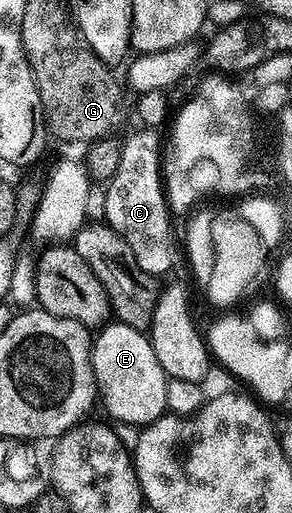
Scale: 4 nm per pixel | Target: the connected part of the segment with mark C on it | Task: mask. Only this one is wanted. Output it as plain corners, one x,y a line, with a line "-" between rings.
138,127
136,131
137,132
131,133
126,140
123,140
123,143
121,144
121,157
119,158
119,170
115,170
115,174
108,180
107,187
104,189
105,215
103,220
104,223
108,224
110,228
116,230
117,233
125,239
127,246
131,246
131,254
135,254
135,262
139,262
139,266
143,266
143,270
147,274
161,278
164,277
164,272
169,272
173,268
173,228
169,225
169,205
171,204
167,199
166,189
163,187
163,176
161,180
161,168
163,172
163,160
161,164
161,140
157,137
157,135
159,135
158,129

